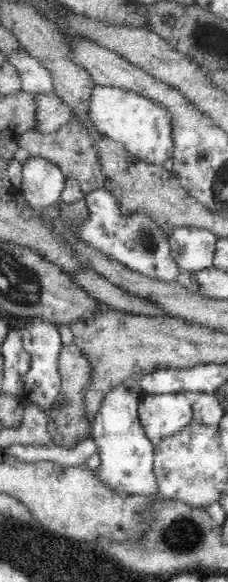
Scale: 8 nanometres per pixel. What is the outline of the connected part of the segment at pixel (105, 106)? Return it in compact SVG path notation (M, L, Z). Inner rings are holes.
M95 85L89 111L89 119L100 135L122 144L126 151L139 160L150 162L152 165L164 165L172 157L174 144L170 114L160 104L156 104L136 92Z

